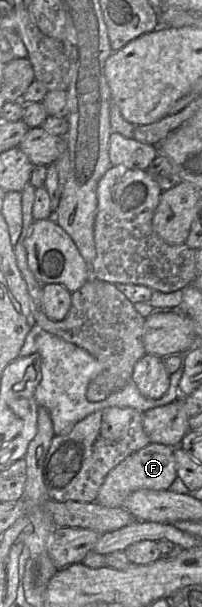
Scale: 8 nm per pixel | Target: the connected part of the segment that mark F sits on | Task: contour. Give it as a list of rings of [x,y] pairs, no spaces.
[[[150,443],[126,457],[106,476],[96,502],[105,507],[124,508],[126,499],[137,490],[168,490],[177,478],[173,448],[159,443]]]

